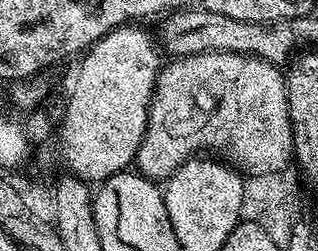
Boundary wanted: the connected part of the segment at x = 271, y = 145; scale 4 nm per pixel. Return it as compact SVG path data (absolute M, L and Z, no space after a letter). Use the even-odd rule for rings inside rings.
M200 53L199 55L178 57L162 64L161 71L157 75L157 82L153 88L153 98L149 101L149 122L137 152L136 172L150 179L167 179L182 163L202 151L212 151L218 158L224 159L234 169L245 175L253 174L257 176L263 175L265 172L284 173L289 169L288 165L291 165L293 161L293 132L291 131L289 100L285 90L285 73L278 66L272 65L270 61L265 61L262 57L249 57L246 53Z

